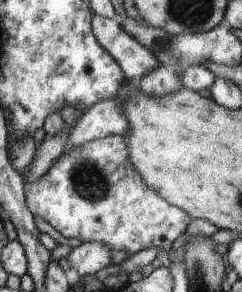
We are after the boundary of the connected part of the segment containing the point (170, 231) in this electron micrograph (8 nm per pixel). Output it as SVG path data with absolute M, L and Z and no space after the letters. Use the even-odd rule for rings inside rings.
M109 135L62 154L39 180L24 184L29 212L44 218L67 238L105 242L113 250L113 264L151 246L169 251L193 218L181 207L165 202L141 178L129 158L124 136Z

